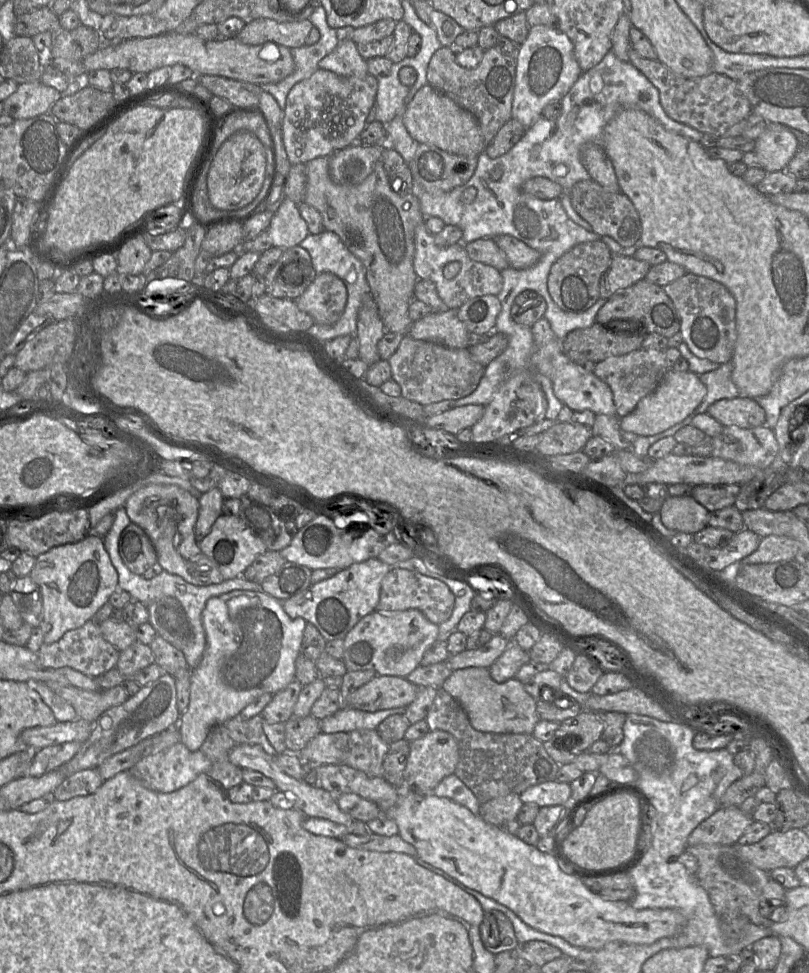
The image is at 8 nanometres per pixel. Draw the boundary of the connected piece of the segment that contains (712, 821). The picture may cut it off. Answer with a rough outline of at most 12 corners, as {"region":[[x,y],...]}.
{"region":[[720,807],[691,832],[687,845],[735,845],[753,821]]}

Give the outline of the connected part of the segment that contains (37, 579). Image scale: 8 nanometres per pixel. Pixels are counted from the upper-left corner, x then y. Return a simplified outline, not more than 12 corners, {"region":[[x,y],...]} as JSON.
{"region":[[103,537],[36,557],[44,643],[93,619],[118,589]]}

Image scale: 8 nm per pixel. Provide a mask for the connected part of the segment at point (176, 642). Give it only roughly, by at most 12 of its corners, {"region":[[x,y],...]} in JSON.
{"region":[[164,597],[147,607],[156,633],[182,650],[192,627],[181,603]]}

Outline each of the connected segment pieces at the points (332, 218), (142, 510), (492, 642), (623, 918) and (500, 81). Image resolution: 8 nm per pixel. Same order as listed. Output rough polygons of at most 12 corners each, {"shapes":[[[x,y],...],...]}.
{"shapes":[[[379,160],[335,183],[306,163],[303,201],[364,265],[386,332],[407,334],[417,196]],[[149,484],[124,508],[163,570],[190,584],[224,581],[200,550],[199,499]],[[500,634],[480,648],[451,655],[445,663],[453,671],[489,668],[510,644]],[[447,797],[384,811],[417,856],[574,946],[653,944],[677,909],[607,900]],[[441,46],[427,81],[476,117],[486,147],[512,119],[516,59],[475,68]]]}

